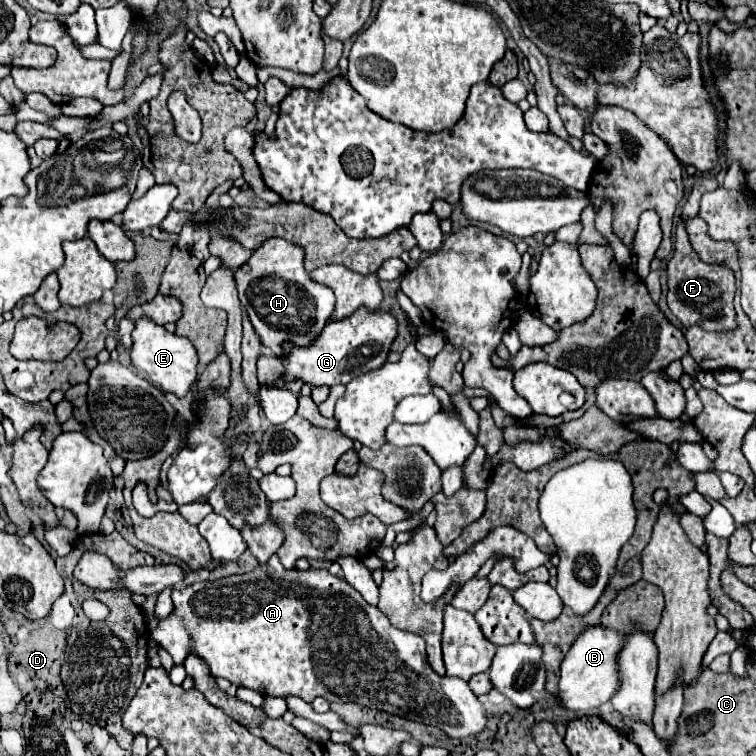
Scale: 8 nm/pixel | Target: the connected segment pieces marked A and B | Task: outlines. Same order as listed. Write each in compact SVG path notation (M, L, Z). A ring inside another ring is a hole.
M274 554L268 564L252 572L174 590L172 602L174 612L160 620L151 631L151 639L168 650L176 665L183 664L192 652L208 664L214 678L226 678L236 686L252 688L264 696L298 696L308 704L316 696L330 702L356 702L436 726L450 738L468 738L486 728L486 710L468 682L460 678L440 678L434 670L428 670L424 638L392 628L390 620L376 606L368 606L360 592L328 570L286 570Z
M602 624L586 628L584 634L576 638L574 646L566 654L566 660L562 662L560 670L562 674L558 682L562 706L566 710L574 712L580 710L584 714L592 714L596 708L606 704L614 696L614 692L620 690L620 672L616 660L622 646L624 646L624 634L614 628L606 628Z

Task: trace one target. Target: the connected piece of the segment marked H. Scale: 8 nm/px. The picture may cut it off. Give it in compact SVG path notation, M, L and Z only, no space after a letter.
M270 238L258 250L252 252L252 258L236 270L238 296L248 312L252 326L274 356L284 358L284 342L304 348L312 346L312 340L324 330L324 324L332 320L336 296L324 286L316 284L304 268L304 248L292 244L284 238Z

